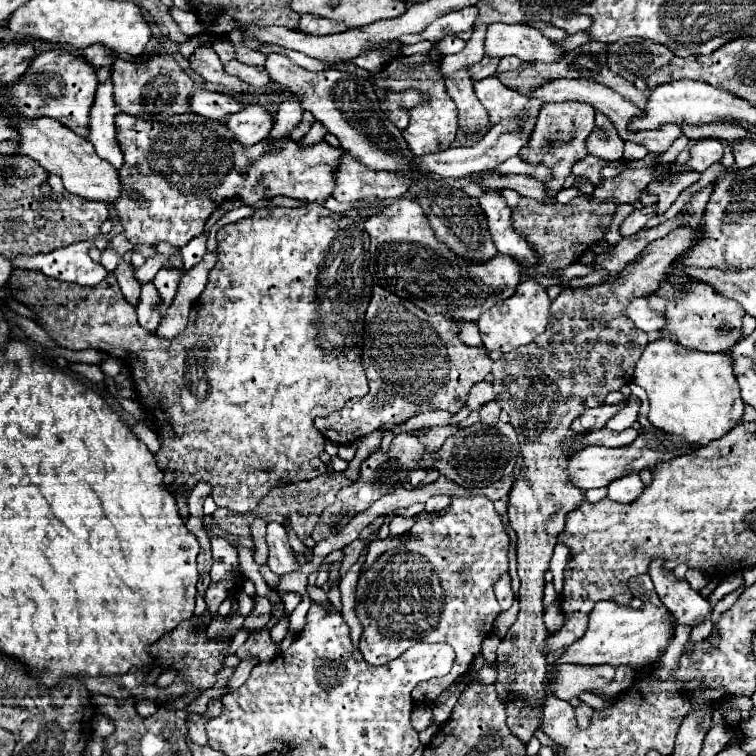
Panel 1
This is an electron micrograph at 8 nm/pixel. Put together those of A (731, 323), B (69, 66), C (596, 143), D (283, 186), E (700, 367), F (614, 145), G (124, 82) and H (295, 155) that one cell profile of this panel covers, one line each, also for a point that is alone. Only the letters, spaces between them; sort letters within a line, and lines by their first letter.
A
B
C F
D H
E
G

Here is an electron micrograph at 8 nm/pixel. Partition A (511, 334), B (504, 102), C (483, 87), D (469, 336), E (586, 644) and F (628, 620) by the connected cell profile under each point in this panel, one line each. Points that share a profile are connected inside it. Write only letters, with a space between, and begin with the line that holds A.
A
B C
D
E F

